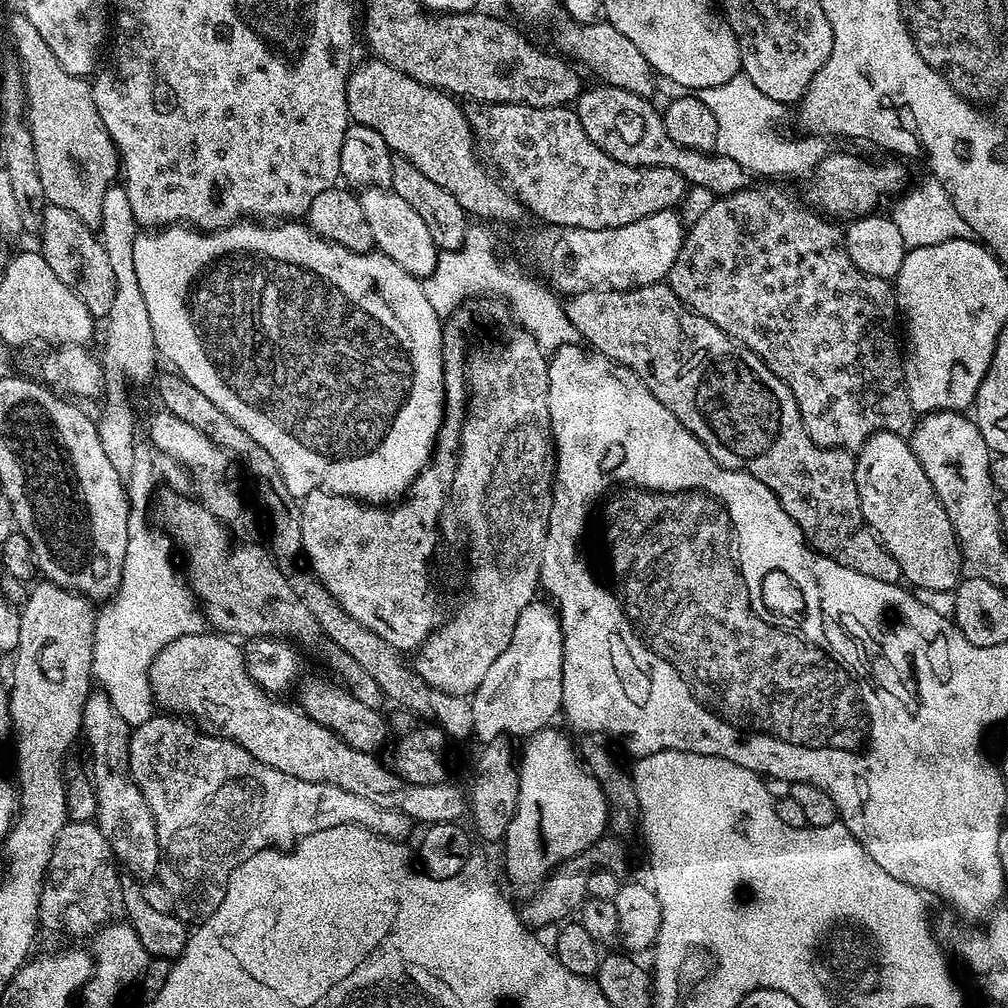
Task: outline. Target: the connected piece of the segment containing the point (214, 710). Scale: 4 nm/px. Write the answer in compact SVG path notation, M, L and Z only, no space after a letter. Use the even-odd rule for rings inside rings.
M201 634L198 636L183 636L178 638L174 642L170 642L165 648L163 648L158 655L154 658L154 662L150 666L150 674L148 675L148 681L152 687L152 698L157 705L160 704L161 709L167 710L172 714L181 714L189 716L199 726L199 729L204 732L205 735L222 737L224 740L232 741L235 744L241 745L244 750L254 758L258 758L258 762L262 762L266 766L271 768L277 768L282 770L286 774L290 774L294 778L302 778L306 782L318 782L319 784L333 784L339 786L342 790L350 790L350 794L359 794L361 798L366 798L370 802L374 802L378 806L383 808L393 808L398 810L402 814L406 814L409 820L415 822L417 825L424 824L423 826L431 826L433 824L450 824L453 822L460 822L465 819L466 816L466 796L459 792L458 789L452 785L452 782L445 782L443 784L415 784L410 782L406 778L402 778L400 773L393 770L391 767L388 768L379 759L379 755L363 752L362 750L354 750L354 746L350 746L346 741L340 739L339 736L335 736L326 726L322 726L318 722L311 720L304 712L301 712L299 707L293 706L292 708L288 704L283 704L283 699L273 699L269 693L265 692L260 685L254 682L254 678L248 673L248 664L244 661L244 654L239 644L235 639L229 638L224 634Z

